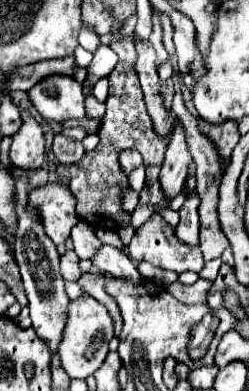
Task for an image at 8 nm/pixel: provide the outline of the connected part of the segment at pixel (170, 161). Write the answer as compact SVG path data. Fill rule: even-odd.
M175 124L173 134L169 138L167 152L165 152L165 162L159 172L161 190L165 192L165 196L169 196L169 200L173 200L183 190L189 164L191 164L191 154L185 144L183 128L179 124Z

